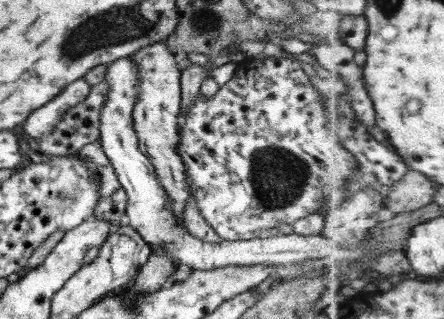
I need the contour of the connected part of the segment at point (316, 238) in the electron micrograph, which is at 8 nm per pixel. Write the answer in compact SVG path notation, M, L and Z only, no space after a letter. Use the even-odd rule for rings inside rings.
M122 57L107 64L103 81L107 84L105 101L100 110L99 137L102 152L111 164L116 180L124 189L126 195L125 214L128 216L128 226L133 228L147 244L150 253L164 253L168 255L175 266L186 265L188 269L208 270L211 268L225 267L228 265L290 265L300 263L306 258L311 259L317 266L325 263L330 252L336 252L342 248L342 244L336 239L332 242L322 235L300 236L299 234L277 234L267 236L265 234L250 240L221 242L202 242L188 234L183 223L177 220L169 207L168 197L164 189L158 184L156 174L150 161L139 151L137 136L133 131L131 117L132 107L137 99L137 86L139 76L137 66L130 57Z

